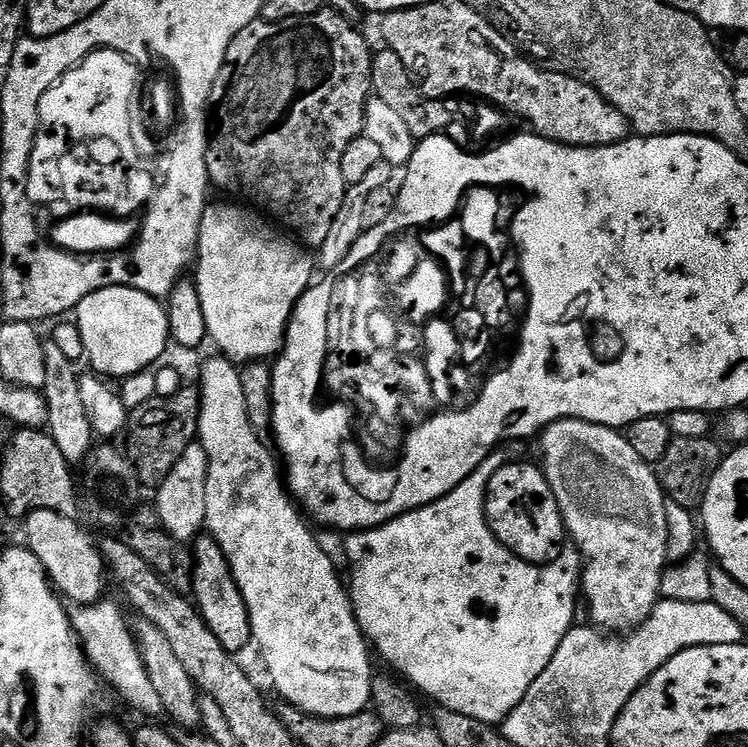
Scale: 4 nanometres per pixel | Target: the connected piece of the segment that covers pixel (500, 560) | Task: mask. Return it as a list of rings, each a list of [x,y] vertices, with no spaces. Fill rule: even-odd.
[[[495,455],[487,456],[469,474],[465,483],[460,484],[442,499],[427,504],[425,508],[417,508],[415,512],[399,516],[397,520],[389,520],[387,524],[381,524],[379,528],[353,532],[347,537],[348,560],[352,563],[352,584],[350,583],[352,610],[356,613],[356,621],[359,622],[360,629],[364,631],[365,637],[370,641],[371,647],[375,651],[377,648],[381,658],[386,663],[393,664],[397,668],[395,671],[413,689],[421,688],[430,699],[437,700],[442,706],[441,709],[457,712],[459,716],[474,718],[478,722],[493,726],[499,725],[520,705],[526,690],[530,690],[534,678],[538,678],[538,674],[542,674],[542,670],[546,670],[550,658],[554,658],[554,650],[558,650],[564,635],[577,623],[576,596],[578,600],[578,593],[582,588],[582,557],[575,547],[565,547],[561,551],[558,562],[541,566],[521,560],[501,540],[496,539],[492,527],[488,525],[488,518],[484,514],[488,483],[498,467],[496,459]]]

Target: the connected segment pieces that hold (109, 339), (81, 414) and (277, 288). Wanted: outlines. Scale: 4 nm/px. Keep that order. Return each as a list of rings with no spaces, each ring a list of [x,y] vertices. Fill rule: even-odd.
[[[106,286],[102,290],[86,294],[86,298],[82,298],[82,302],[75,305],[74,312],[74,323],[78,334],[82,334],[82,346],[87,363],[92,363],[91,371],[101,377],[127,378],[136,376],[139,372],[149,371],[157,363],[155,360],[170,348],[168,309],[157,297],[142,290],[134,290],[130,286]]]
[[[52,339],[44,340],[43,354],[46,356],[46,386],[42,390],[42,395],[47,402],[46,428],[68,464],[76,468],[85,460],[87,454],[89,457],[94,446],[94,443],[92,444],[94,433],[86,408],[82,403],[79,375],[74,370],[75,363],[66,358],[66,354],[63,354],[58,344]]]
[[[212,202],[204,209],[196,243],[198,259],[194,264],[194,283],[206,318],[208,340],[216,343],[224,351],[221,353],[237,366],[268,362],[279,356],[284,347],[284,335],[294,306],[302,300],[304,292],[313,287],[314,260],[308,257],[311,256],[309,249],[269,223],[259,211],[236,202],[224,203],[228,204]]]

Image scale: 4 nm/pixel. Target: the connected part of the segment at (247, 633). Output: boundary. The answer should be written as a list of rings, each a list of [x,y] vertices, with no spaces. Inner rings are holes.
[[[201,534],[192,544],[192,590],[191,595],[207,628],[218,638],[224,649],[238,653],[252,641],[252,627],[248,607],[234,582],[228,559],[210,534]]]

